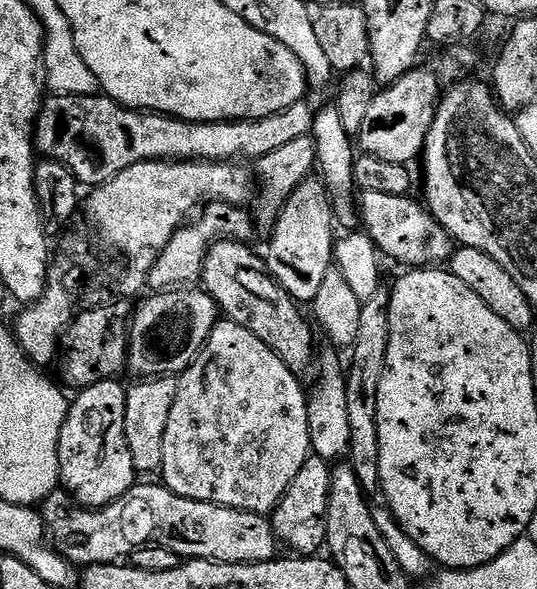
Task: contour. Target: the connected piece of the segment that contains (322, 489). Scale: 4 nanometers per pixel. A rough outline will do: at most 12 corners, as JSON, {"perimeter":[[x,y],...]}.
{"perimeter":[[310,456],[270,511],[281,547],[325,549],[332,466]]}

